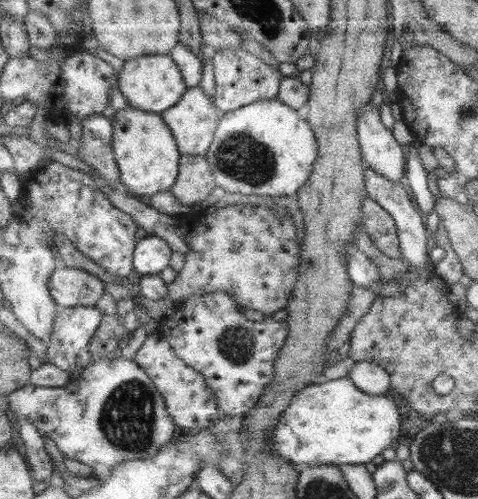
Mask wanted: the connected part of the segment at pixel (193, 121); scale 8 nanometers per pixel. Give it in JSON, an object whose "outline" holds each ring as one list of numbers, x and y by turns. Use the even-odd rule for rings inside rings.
{"outline":[[189,86,182,99,174,107,161,113,164,122,172,131,179,150,183,154,206,156,211,148,216,129,221,119,221,113,216,107,213,98,202,91,200,86]]}

